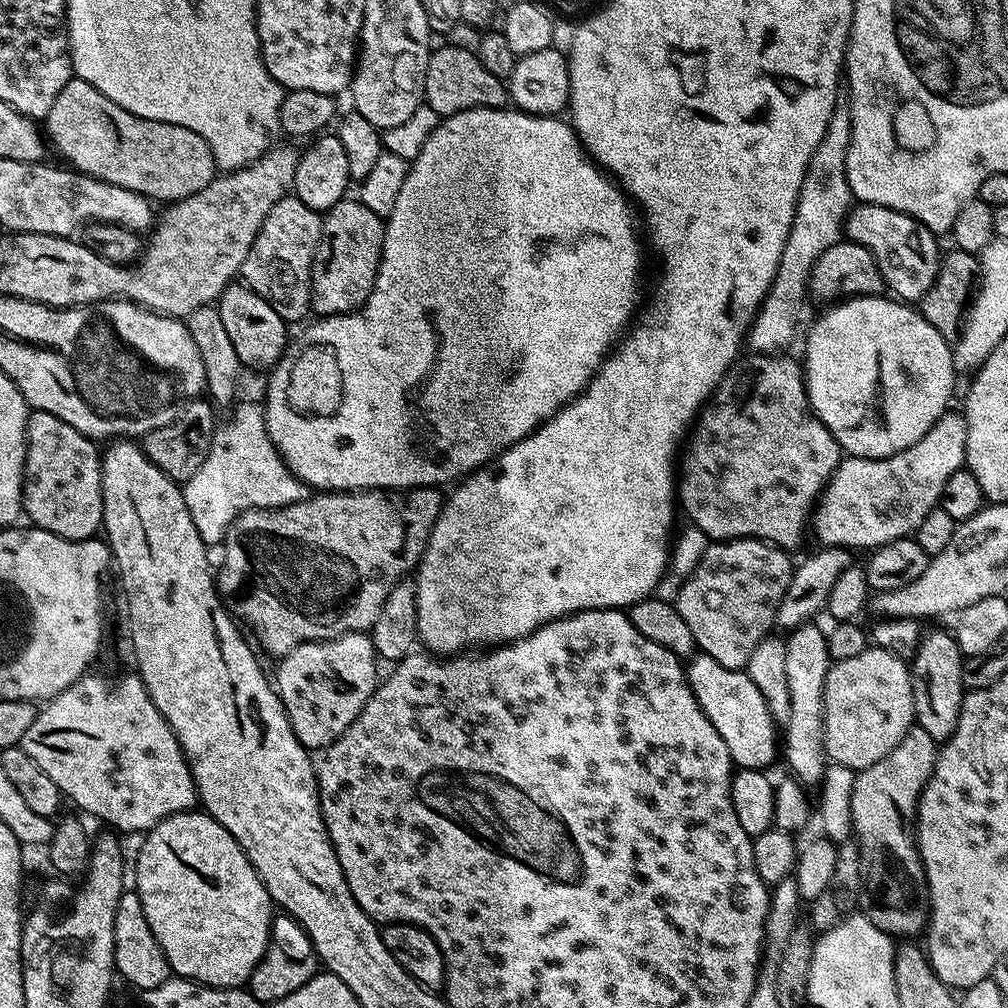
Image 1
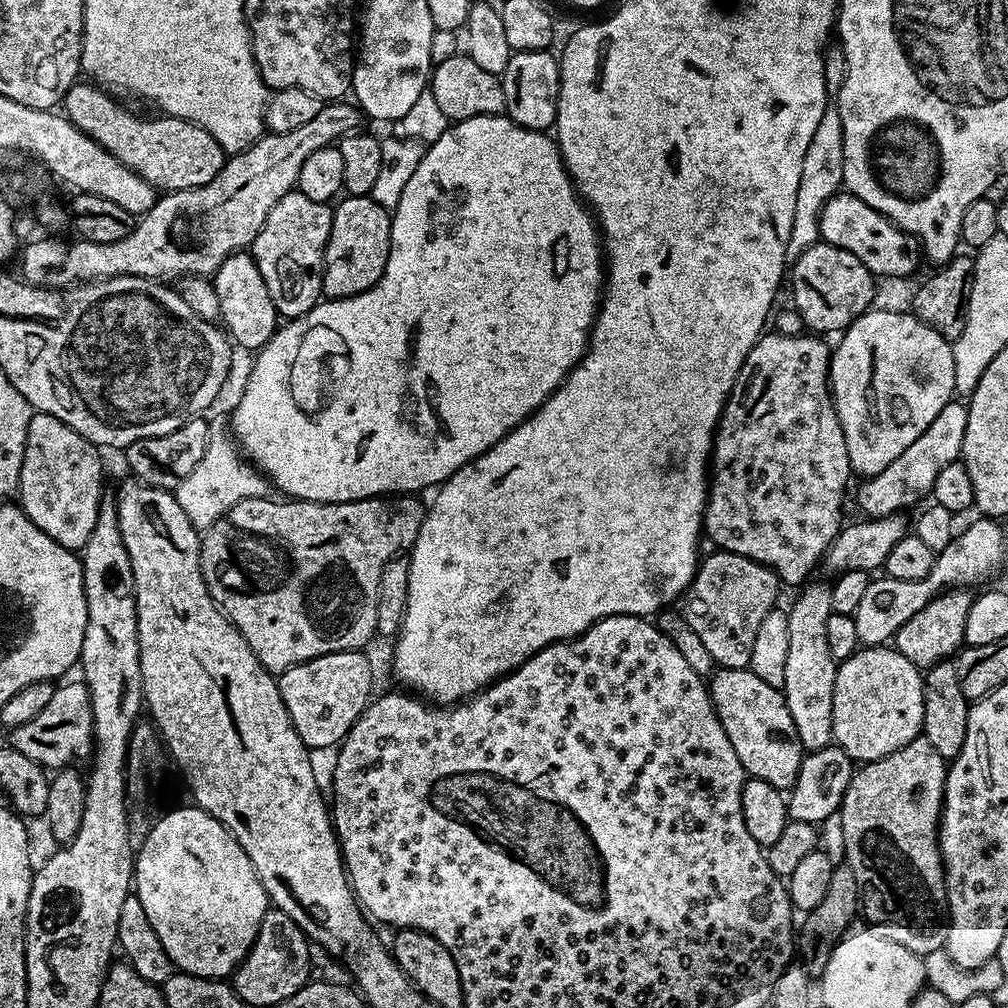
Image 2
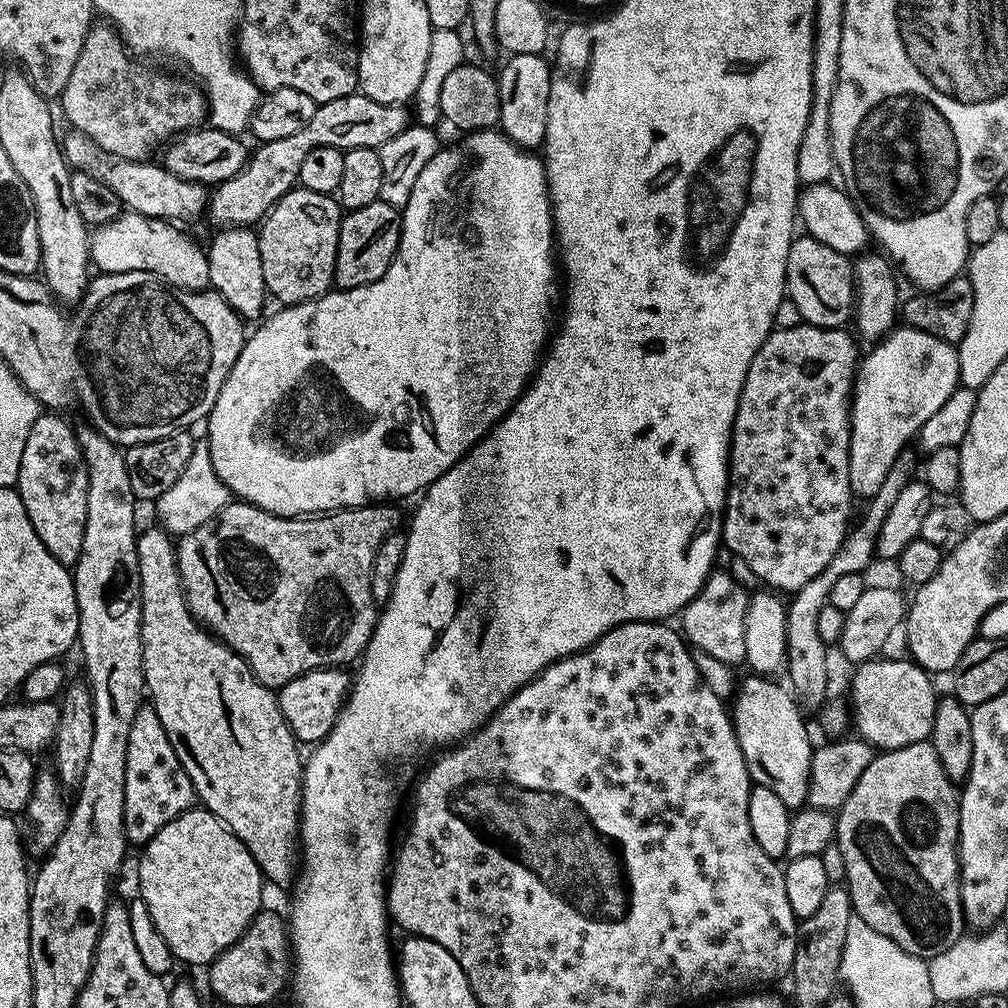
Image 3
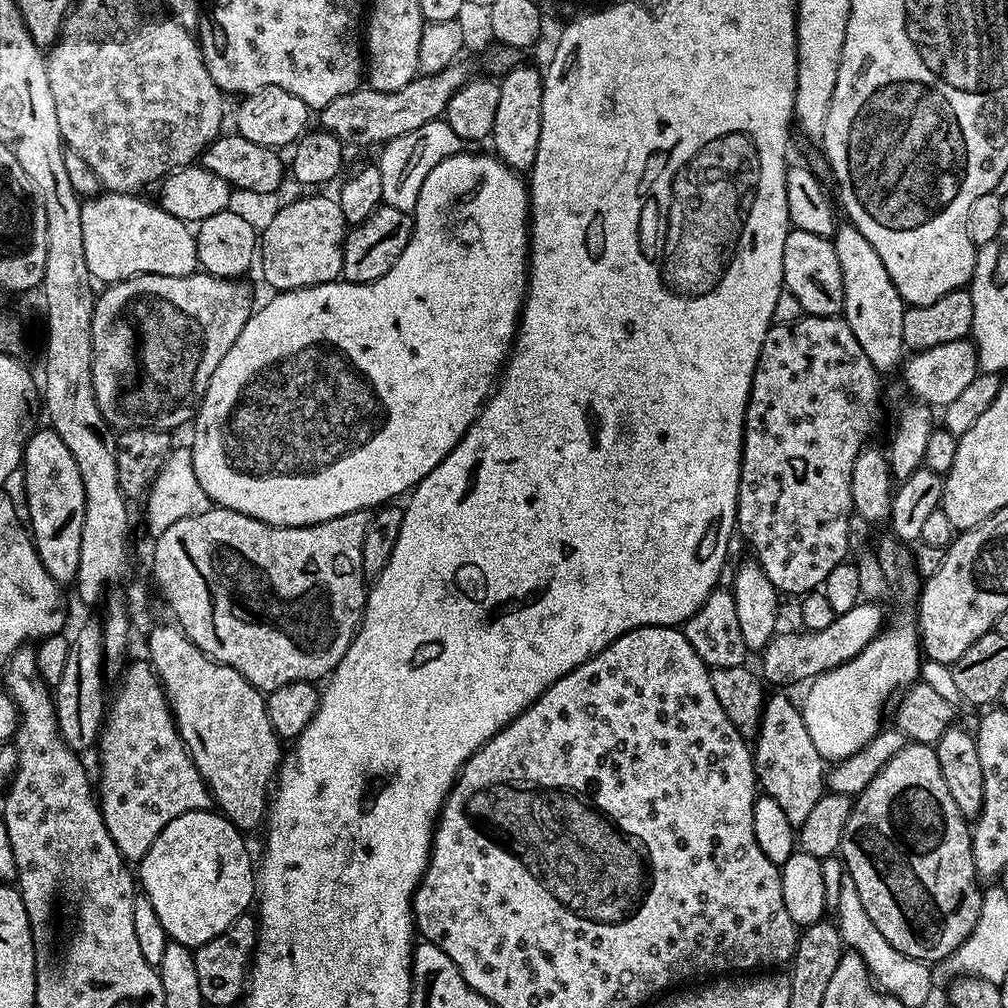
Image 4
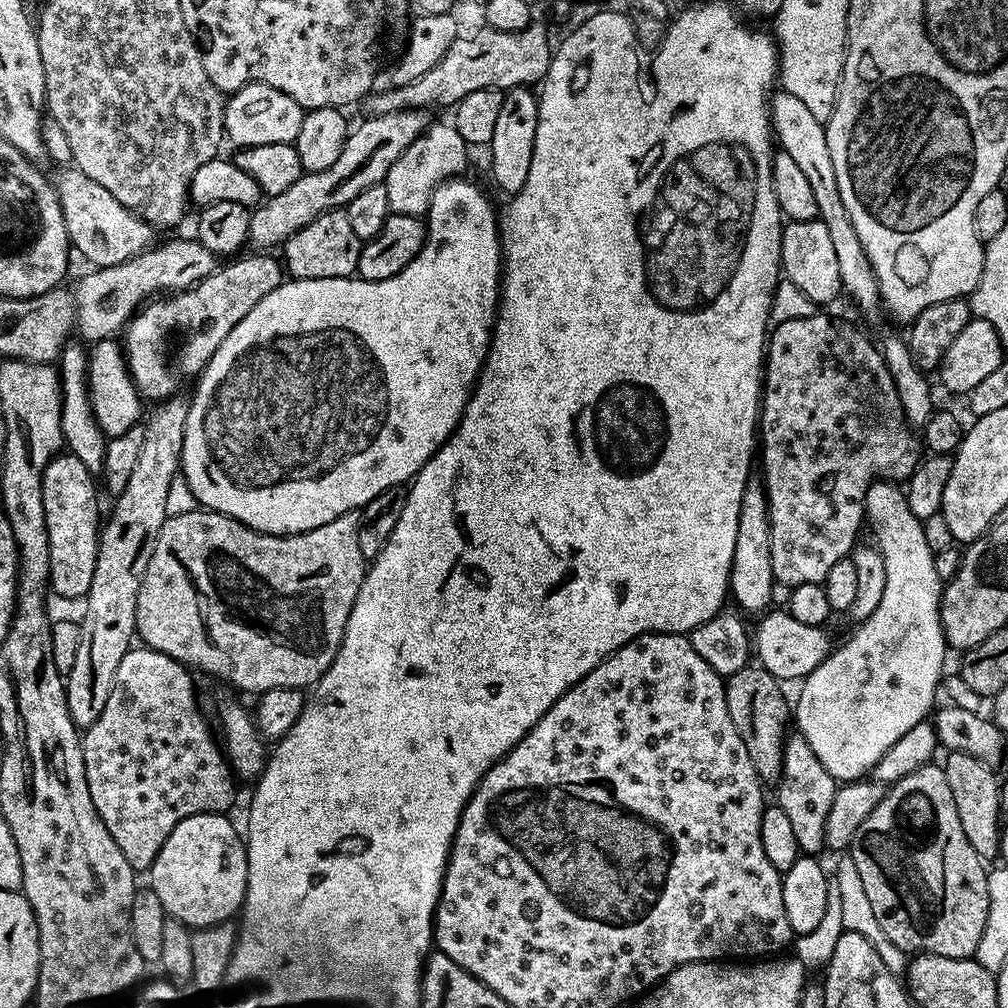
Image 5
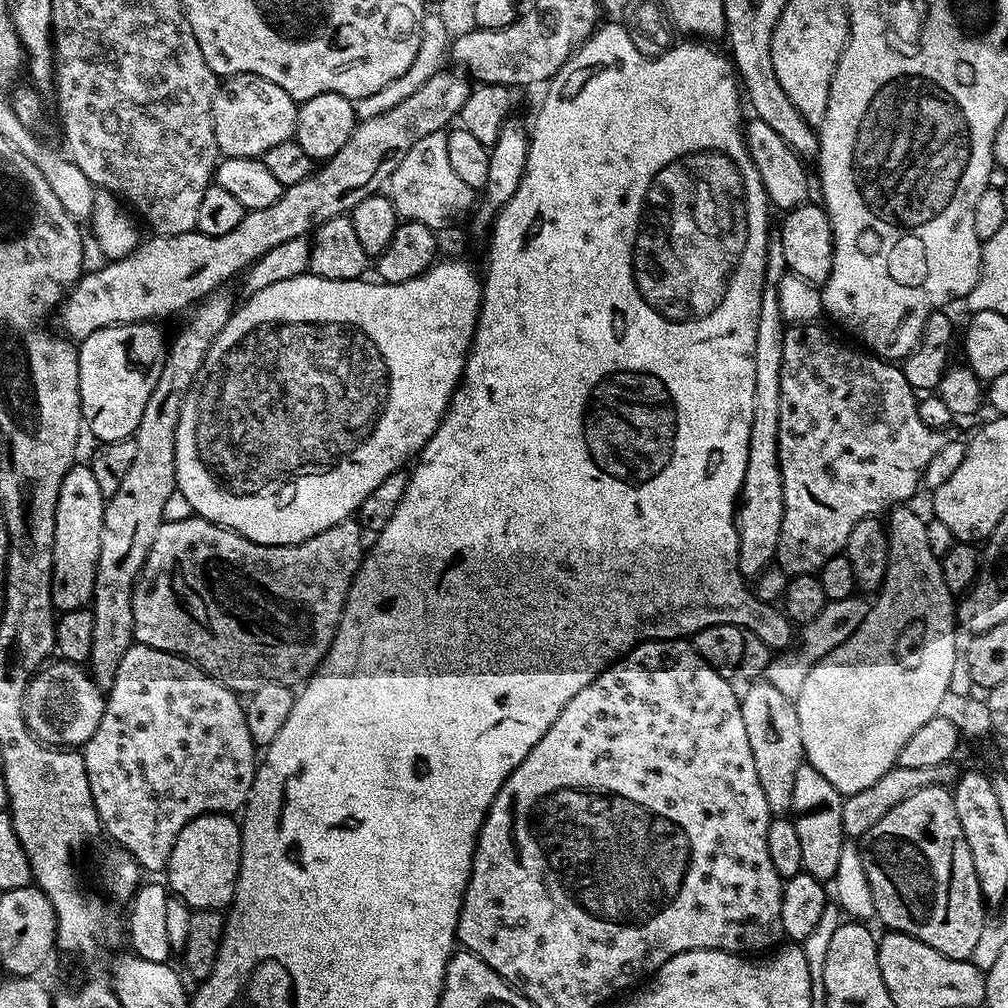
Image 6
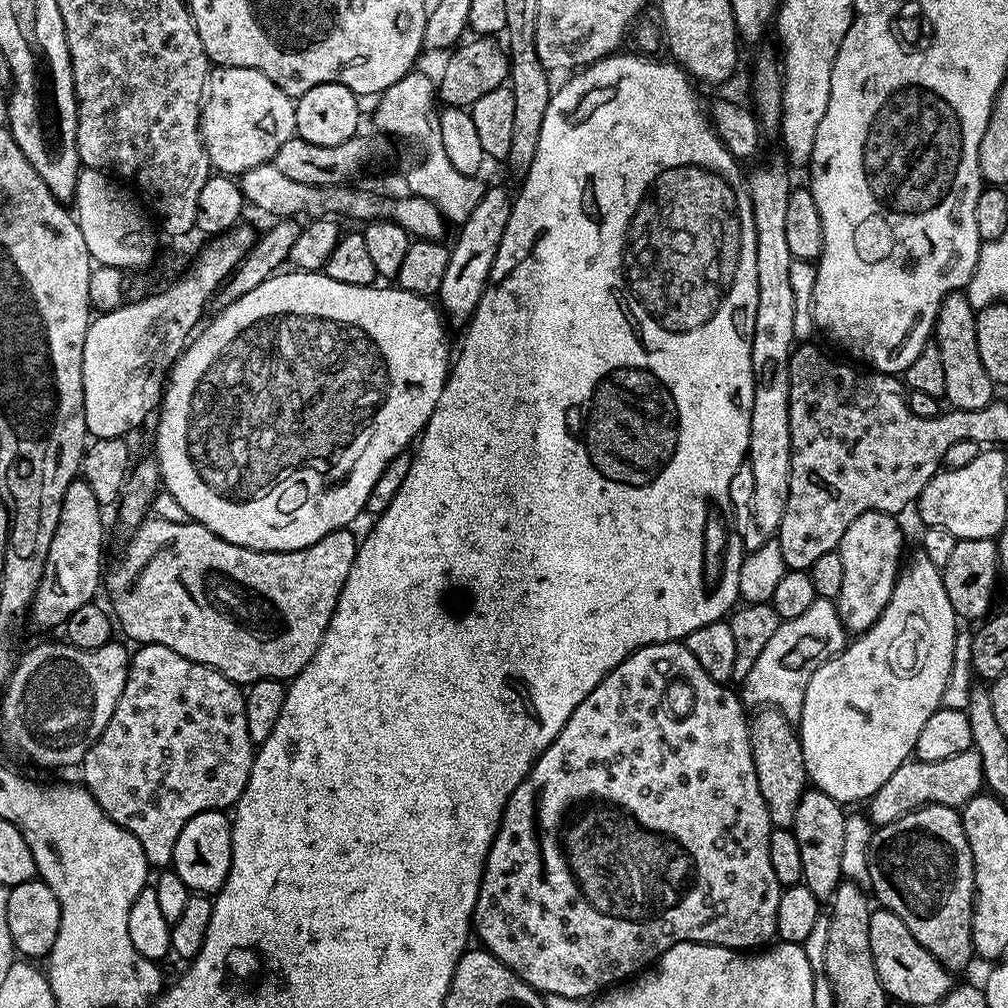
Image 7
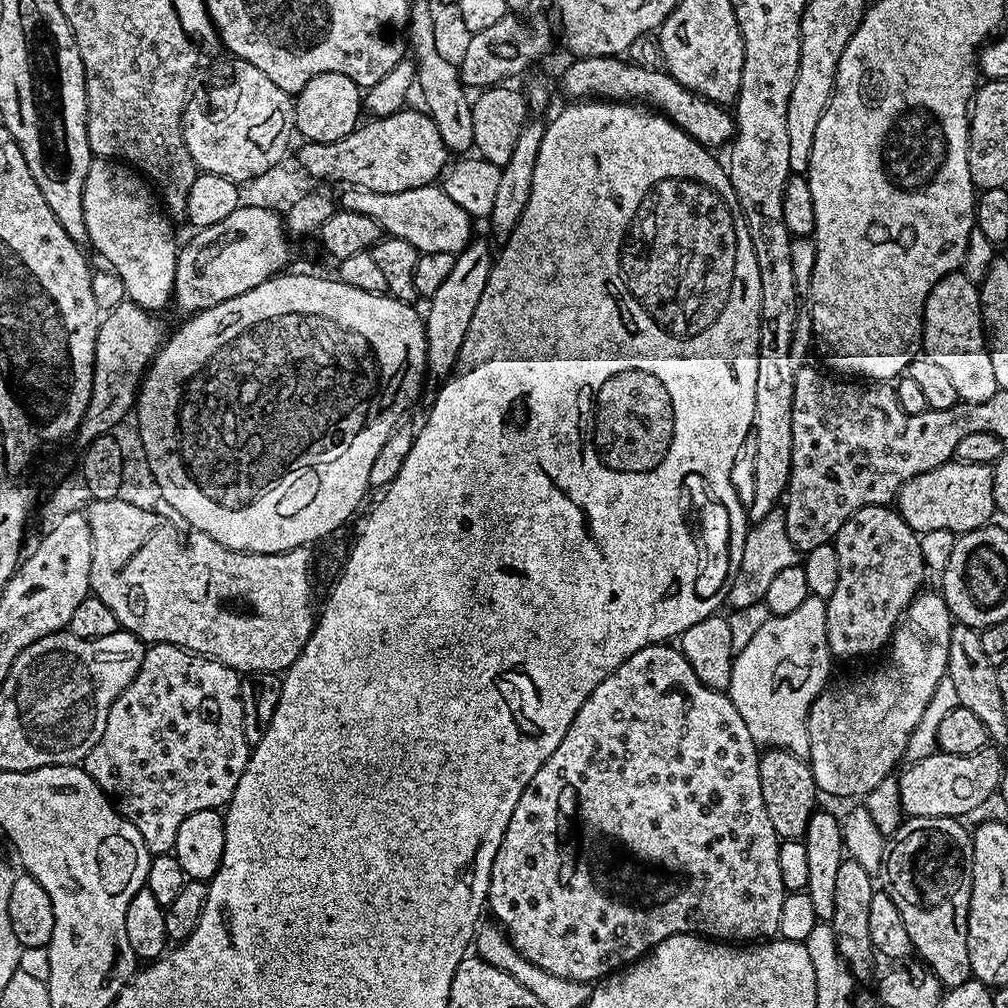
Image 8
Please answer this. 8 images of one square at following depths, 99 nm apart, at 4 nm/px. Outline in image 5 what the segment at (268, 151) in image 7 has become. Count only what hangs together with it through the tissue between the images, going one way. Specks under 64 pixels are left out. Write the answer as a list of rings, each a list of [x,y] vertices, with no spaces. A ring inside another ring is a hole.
[[[247,84],[246,87],[231,93],[224,106],[224,134],[229,141],[236,143],[237,149],[250,146],[266,146],[270,142],[291,144],[302,130],[305,109],[300,107],[290,94],[282,94],[269,84]]]

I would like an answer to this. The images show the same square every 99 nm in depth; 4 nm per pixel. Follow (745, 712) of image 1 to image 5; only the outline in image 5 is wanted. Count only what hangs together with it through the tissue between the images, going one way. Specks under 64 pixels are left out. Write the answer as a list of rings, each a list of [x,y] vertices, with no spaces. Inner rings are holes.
[[[799,734],[789,735],[784,742],[780,779],[775,785],[775,803],[786,813],[801,853],[820,854],[820,851],[825,851],[826,817],[830,814],[837,787],[838,781],[832,777],[830,770],[826,770],[826,766],[818,762],[818,754],[810,750],[810,742]]]

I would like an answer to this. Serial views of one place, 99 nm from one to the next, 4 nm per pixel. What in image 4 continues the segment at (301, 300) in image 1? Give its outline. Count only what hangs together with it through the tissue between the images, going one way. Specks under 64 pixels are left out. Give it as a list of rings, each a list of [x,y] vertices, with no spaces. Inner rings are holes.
[[[304,196],[280,208],[258,236],[258,268],[266,283],[276,292],[334,284],[344,271],[344,239],[350,226],[342,214],[339,199]]]

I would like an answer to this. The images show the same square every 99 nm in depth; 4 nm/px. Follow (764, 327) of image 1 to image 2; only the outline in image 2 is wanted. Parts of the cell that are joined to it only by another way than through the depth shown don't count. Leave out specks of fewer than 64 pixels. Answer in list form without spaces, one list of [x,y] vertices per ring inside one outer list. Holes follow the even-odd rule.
[[[834,106],[822,114],[810,146],[806,146],[806,158],[802,158],[802,178],[798,178],[798,199],[794,202],[794,226],[790,226],[789,257],[795,258],[820,240],[820,215],[822,206],[841,191],[844,182],[844,155],[842,154],[842,118]]]

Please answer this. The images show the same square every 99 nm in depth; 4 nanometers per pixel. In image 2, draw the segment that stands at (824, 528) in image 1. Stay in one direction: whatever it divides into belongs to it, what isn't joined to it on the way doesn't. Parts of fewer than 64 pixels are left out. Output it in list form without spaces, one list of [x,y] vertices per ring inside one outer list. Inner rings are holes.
[[[953,402],[942,406],[938,418],[930,422],[930,426],[914,442],[914,446],[906,446],[882,474],[867,477],[860,488],[860,508],[863,515],[868,518],[880,516],[895,516],[903,513],[904,508],[911,504],[919,505],[923,496],[927,497],[934,486],[934,478],[938,478],[938,470],[950,462],[961,459],[964,451],[964,435],[966,434],[966,422],[968,421],[968,410],[963,403]]]

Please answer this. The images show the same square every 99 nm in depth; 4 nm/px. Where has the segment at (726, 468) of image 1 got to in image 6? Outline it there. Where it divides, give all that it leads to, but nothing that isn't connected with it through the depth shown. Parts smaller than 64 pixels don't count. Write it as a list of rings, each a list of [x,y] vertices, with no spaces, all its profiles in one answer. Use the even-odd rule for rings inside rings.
[[[813,322],[813,323],[811,323],[811,324],[793,324],[793,325],[791,325],[791,326],[788,326],[788,327],[785,327],[785,330],[784,330],[784,341],[783,341],[783,342],[782,342],[782,400],[781,400],[781,401],[780,401],[780,402],[778,402],[778,462],[779,462],[779,463],[780,463],[780,473],[781,473],[781,474],[782,474],[782,498],[783,498],[783,499],[784,499],[784,513],[783,513],[783,514],[782,514],[782,530],[781,530],[781,531],[780,531],[780,533],[779,533],[779,534],[778,534],[778,546],[777,546],[777,547],[776,547],[776,559],[775,559],[775,563],[776,563],[776,564],[777,564],[777,565],[778,565],[778,566],[779,566],[779,567],[780,567],[780,569],[781,569],[781,570],[782,570],[782,571],[783,571],[783,572],[786,572],[786,573],[788,573],[788,575],[789,575],[789,577],[793,577],[793,576],[810,576],[810,575],[813,575],[813,574],[816,574],[816,573],[819,573],[819,570],[820,570],[820,568],[821,568],[821,567],[822,567],[822,566],[826,566],[826,562],[830,562],[830,558],[834,558],[834,557],[835,557],[835,556],[839,556],[839,555],[841,555],[841,553],[843,553],[843,552],[844,552],[844,551],[845,551],[845,549],[847,549],[847,546],[848,546],[848,539],[849,539],[849,538],[850,538],[850,530],[854,530],[854,526],[855,526],[855,525],[856,525],[856,524],[857,524],[857,523],[858,523],[858,522],[862,522],[862,521],[863,521],[863,520],[865,520],[865,519],[866,519],[866,517],[868,517],[868,516],[876,516],[876,515],[877,515],[877,514],[884,514],[884,513],[887,513],[887,512],[888,512],[888,511],[889,511],[889,510],[891,510],[891,509],[893,509],[893,508],[895,508],[895,507],[897,507],[897,506],[904,506],[904,505],[907,505],[907,504],[908,504],[908,503],[909,503],[909,501],[908,501],[908,499],[910,499],[910,498],[911,498],[911,496],[912,496],[912,495],[914,495],[914,494],[915,494],[915,492],[916,492],[916,491],[918,491],[918,490],[919,490],[919,491],[921,491],[921,488],[922,488],[922,481],[923,481],[923,479],[924,479],[924,471],[925,471],[925,470],[926,470],[926,466],[930,466],[930,458],[934,458],[934,454],[938,454],[938,450],[942,450],[942,446],[943,446],[943,445],[944,445],[944,441],[945,441],[945,439],[946,439],[946,436],[945,436],[945,433],[944,433],[944,432],[943,432],[943,431],[941,431],[941,429],[939,429],[939,428],[931,428],[931,427],[930,427],[930,426],[926,426],[926,422],[922,422],[922,418],[918,418],[918,393],[917,393],[917,391],[916,391],[916,389],[914,389],[914,388],[912,388],[912,387],[911,387],[911,386],[910,386],[910,382],[906,382],[906,378],[905,378],[905,377],[904,377],[904,375],[902,375],[902,372],[901,372],[901,369],[900,369],[900,368],[899,368],[899,367],[897,367],[897,365],[896,365],[896,364],[895,364],[895,363],[892,363],[892,362],[889,362],[889,361],[886,361],[886,360],[881,360],[881,359],[880,359],[880,357],[878,357],[878,356],[873,356],[873,355],[872,355],[872,353],[871,353],[871,352],[869,352],[869,351],[867,351],[867,350],[861,350],[861,349],[860,349],[860,348],[859,348],[859,347],[856,347],[856,348],[857,348],[857,349],[856,349],[856,348],[851,348],[851,346],[850,346],[850,345],[848,345],[848,344],[843,344],[843,342],[842,342],[842,341],[840,341],[840,340],[835,340],[835,338],[834,338],[834,337],[832,337],[832,336],[831,336],[831,334],[830,334],[830,333],[828,333],[828,332],[827,332],[827,330],[826,330],[826,329],[824,329],[824,328],[819,328],[819,327],[820,327],[820,326],[821,326],[821,325],[820,325],[820,324],[819,324],[819,323],[816,323],[816,322]]]

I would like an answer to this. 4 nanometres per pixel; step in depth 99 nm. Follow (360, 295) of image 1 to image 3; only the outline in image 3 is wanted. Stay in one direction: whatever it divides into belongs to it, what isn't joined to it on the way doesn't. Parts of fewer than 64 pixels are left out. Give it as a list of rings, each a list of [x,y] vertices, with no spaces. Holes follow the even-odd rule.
[[[384,200],[370,202],[370,206],[354,208],[343,213],[338,234],[338,254],[336,255],[337,289],[357,288],[378,282],[390,266],[400,241],[400,221],[402,212],[399,207],[388,205]]]

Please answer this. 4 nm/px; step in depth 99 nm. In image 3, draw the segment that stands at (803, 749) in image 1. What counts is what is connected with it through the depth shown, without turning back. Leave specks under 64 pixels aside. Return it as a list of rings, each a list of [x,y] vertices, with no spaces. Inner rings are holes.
[[[908,450],[901,452],[899,458],[894,462],[894,466],[890,466],[890,474],[886,474],[886,482],[882,482],[878,494],[874,494],[867,501],[868,509],[865,510],[864,517],[857,524],[855,521],[849,527],[848,535],[844,537],[840,549],[834,553],[834,558],[830,558],[826,570],[822,570],[822,574],[818,574],[818,578],[806,582],[806,586],[802,586],[802,590],[791,593],[790,599],[787,601],[786,672],[788,668],[788,676],[792,679],[791,691],[805,709],[816,707],[819,709],[825,703],[824,695],[828,692],[828,652],[830,652],[830,648],[829,645],[822,642],[822,638],[818,634],[818,610],[822,610],[822,606],[828,603],[828,595],[834,582],[838,582],[838,578],[842,578],[845,574],[867,573],[866,570],[871,566],[872,560],[877,559],[876,539],[882,528],[882,522],[886,522],[886,514],[890,514],[890,509],[894,506],[898,494],[902,494],[902,490],[914,476],[910,453],[911,451]]]

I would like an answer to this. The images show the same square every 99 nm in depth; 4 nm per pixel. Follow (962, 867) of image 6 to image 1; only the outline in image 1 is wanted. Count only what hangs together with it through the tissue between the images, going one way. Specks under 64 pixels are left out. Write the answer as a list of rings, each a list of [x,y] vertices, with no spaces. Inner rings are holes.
[[[914,726],[886,758],[856,772],[854,794],[850,794],[852,836],[862,858],[864,879],[858,904],[874,926],[893,938],[916,938],[928,922],[928,883],[916,848],[914,821],[920,792],[936,765],[937,751],[938,741]]]

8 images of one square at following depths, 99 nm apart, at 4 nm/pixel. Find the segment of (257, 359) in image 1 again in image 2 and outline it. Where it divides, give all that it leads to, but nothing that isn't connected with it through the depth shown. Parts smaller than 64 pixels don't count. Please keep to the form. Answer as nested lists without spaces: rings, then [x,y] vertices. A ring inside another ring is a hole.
[[[247,251],[235,252],[214,274],[220,320],[229,337],[237,345],[251,350],[263,348],[278,327],[278,313],[274,302],[270,302],[270,290],[266,290],[266,282],[262,282],[262,273]]]

